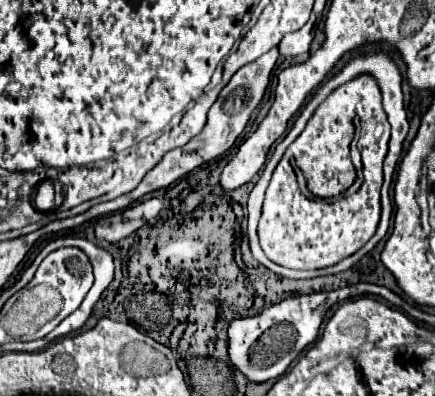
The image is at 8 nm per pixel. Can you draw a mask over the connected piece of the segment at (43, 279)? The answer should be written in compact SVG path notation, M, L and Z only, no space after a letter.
M59 248L41 262L35 278L28 284L49 284L59 288L59 294L63 296L63 312L51 320L51 324L59 324L65 316L79 308L89 288L93 286L93 266L83 250Z

